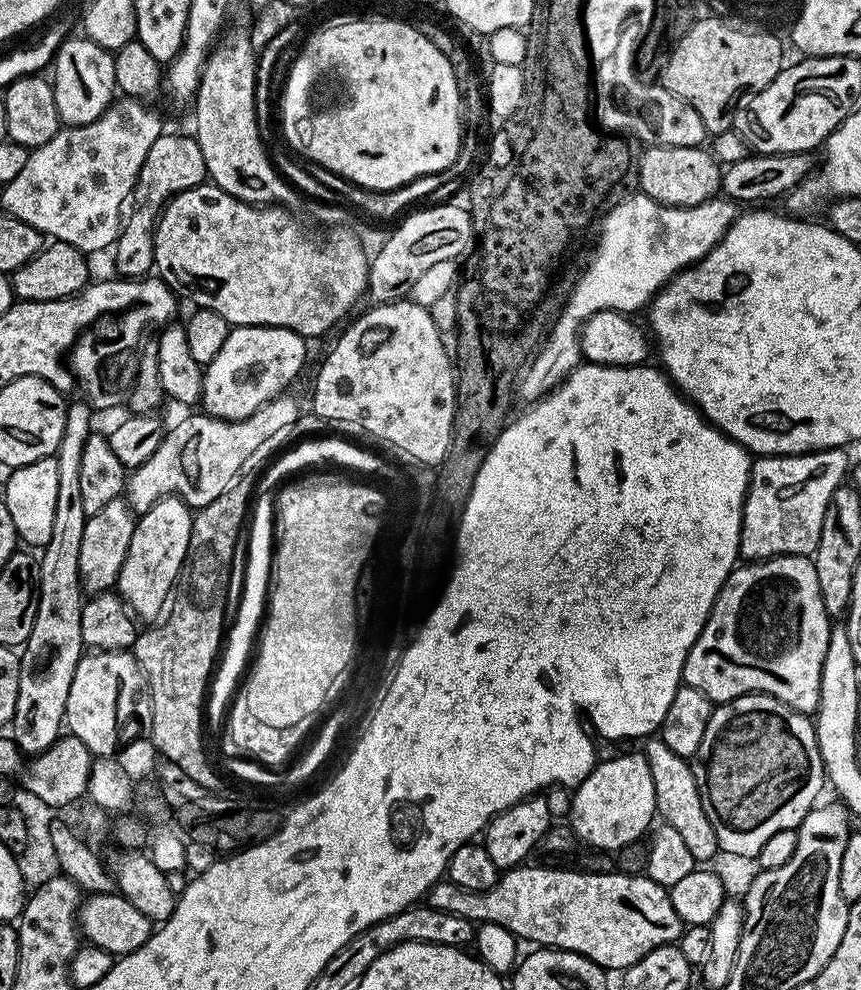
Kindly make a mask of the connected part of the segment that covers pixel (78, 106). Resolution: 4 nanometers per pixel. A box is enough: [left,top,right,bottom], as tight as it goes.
[50,38,117,128]

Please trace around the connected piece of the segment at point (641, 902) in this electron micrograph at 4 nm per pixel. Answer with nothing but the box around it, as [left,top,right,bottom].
[427,867,685,969]

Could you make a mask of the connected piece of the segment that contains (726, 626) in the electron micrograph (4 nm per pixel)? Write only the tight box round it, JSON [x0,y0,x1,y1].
[683,556,833,713]

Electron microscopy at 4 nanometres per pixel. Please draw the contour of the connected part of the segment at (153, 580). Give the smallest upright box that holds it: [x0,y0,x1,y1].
[116,496,193,621]

